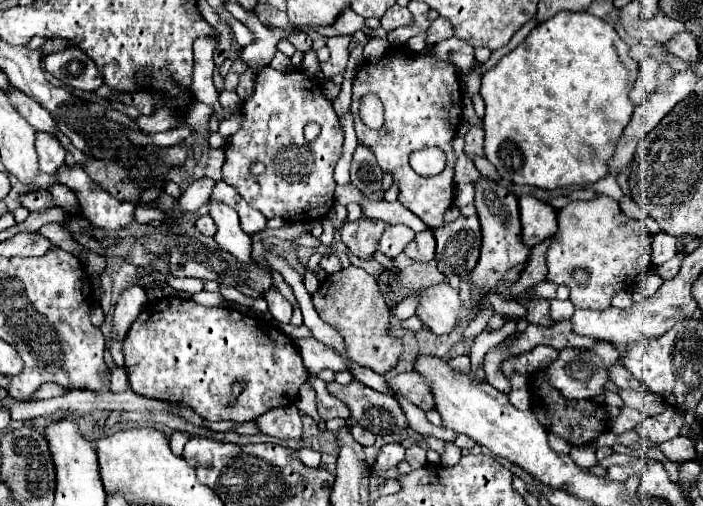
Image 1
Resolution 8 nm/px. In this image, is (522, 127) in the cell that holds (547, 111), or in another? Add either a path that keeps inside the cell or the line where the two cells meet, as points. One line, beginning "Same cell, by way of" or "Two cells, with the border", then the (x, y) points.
Same cell, by way of (536, 120)

